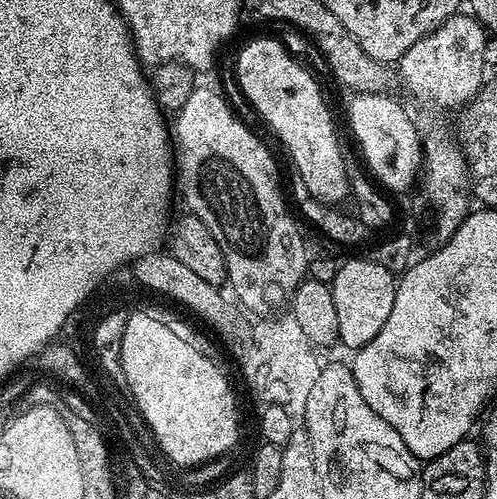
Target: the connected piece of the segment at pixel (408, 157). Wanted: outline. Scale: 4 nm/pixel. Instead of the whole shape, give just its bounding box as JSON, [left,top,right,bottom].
[349,93,423,190]

